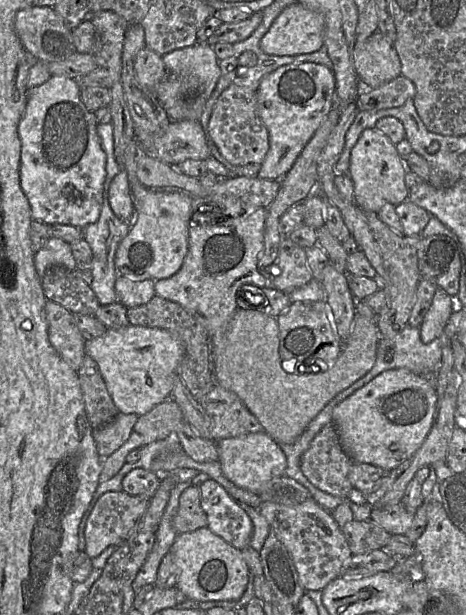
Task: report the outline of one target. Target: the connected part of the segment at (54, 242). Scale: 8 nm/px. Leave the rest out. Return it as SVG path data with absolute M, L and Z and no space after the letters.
M50 237L43 248L35 253L34 265L41 279L46 271L54 266L62 266L69 270L76 269L70 245L57 237Z

